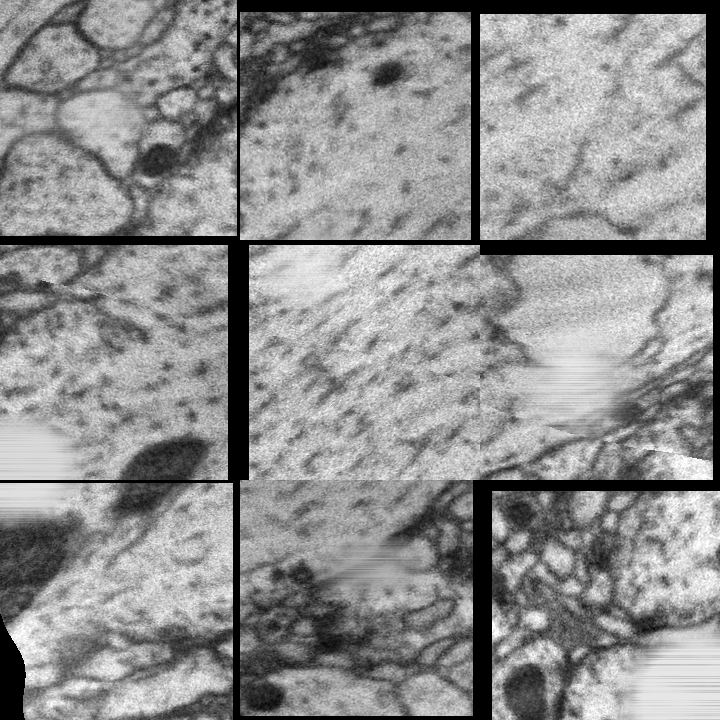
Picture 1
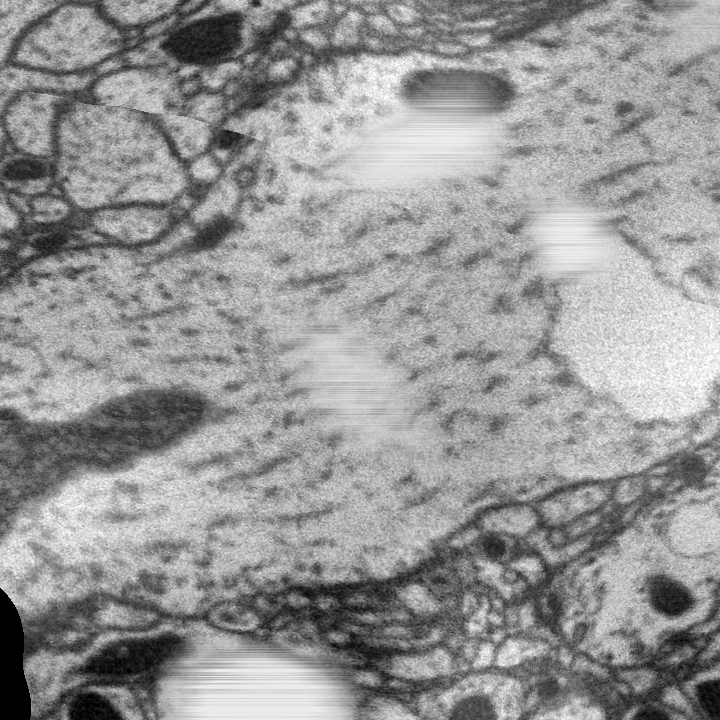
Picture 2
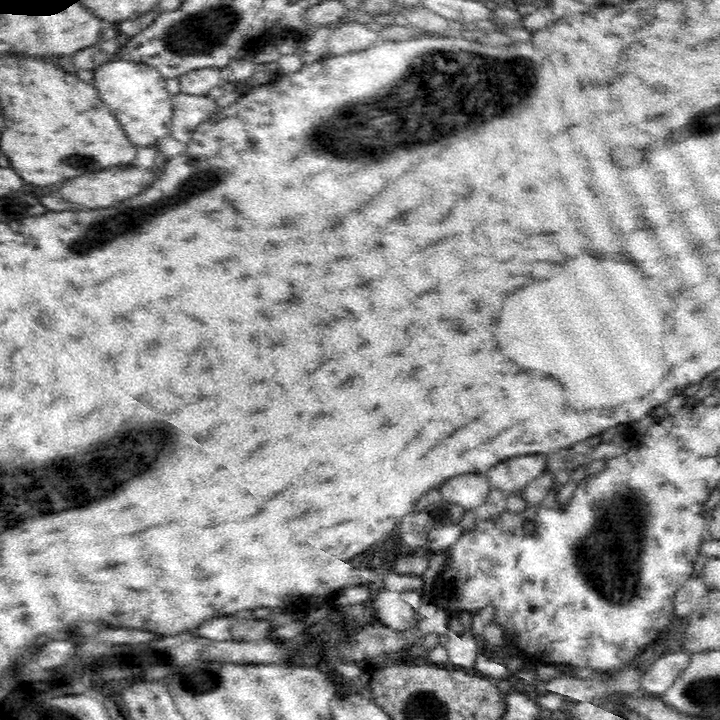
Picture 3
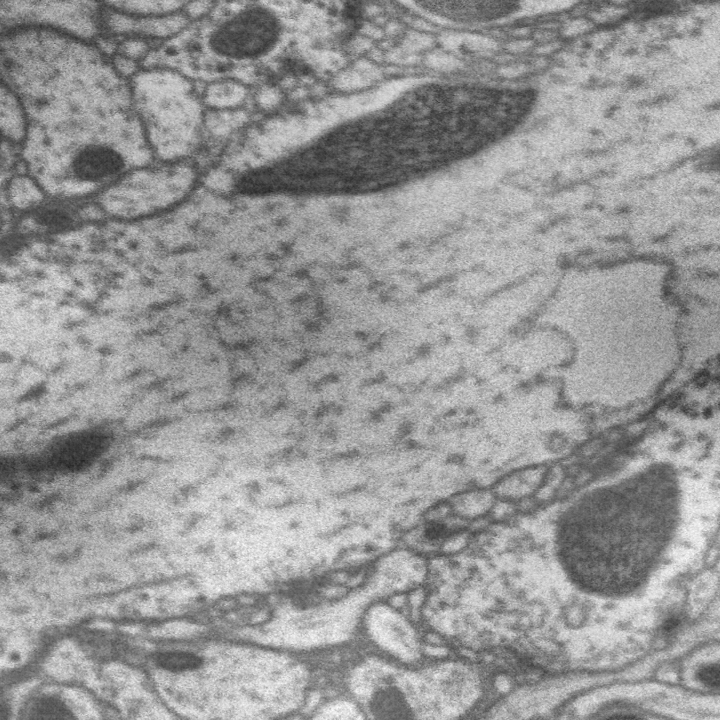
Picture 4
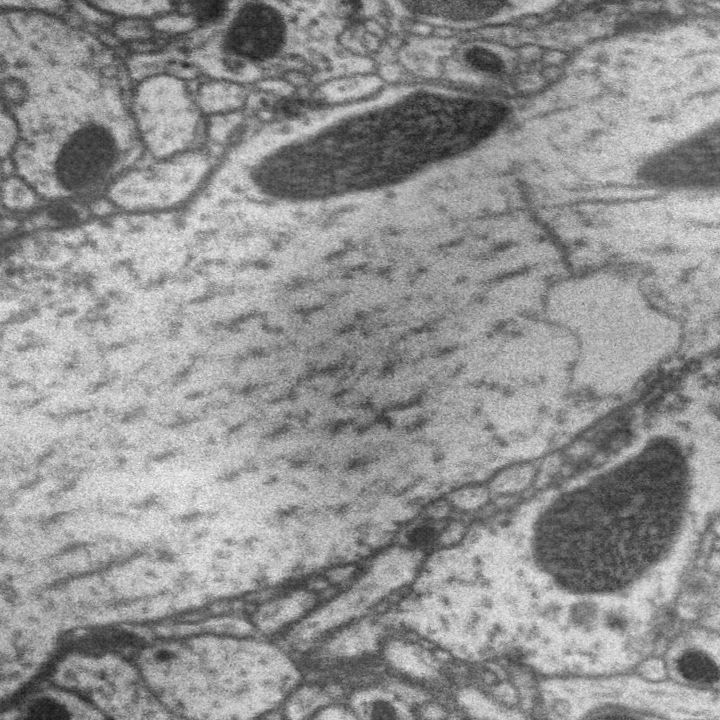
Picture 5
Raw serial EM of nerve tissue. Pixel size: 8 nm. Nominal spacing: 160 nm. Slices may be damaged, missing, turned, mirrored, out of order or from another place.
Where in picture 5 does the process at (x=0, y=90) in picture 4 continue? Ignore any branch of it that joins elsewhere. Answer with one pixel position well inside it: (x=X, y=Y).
(x=4, y=132)

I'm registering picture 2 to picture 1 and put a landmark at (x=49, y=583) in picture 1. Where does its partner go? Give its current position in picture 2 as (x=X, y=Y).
(x=31, y=505)

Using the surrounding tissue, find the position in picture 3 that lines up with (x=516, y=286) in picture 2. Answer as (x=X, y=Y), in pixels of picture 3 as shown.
(x=477, y=288)

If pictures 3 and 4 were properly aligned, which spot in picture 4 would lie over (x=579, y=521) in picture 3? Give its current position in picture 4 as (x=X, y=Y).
(x=592, y=527)

